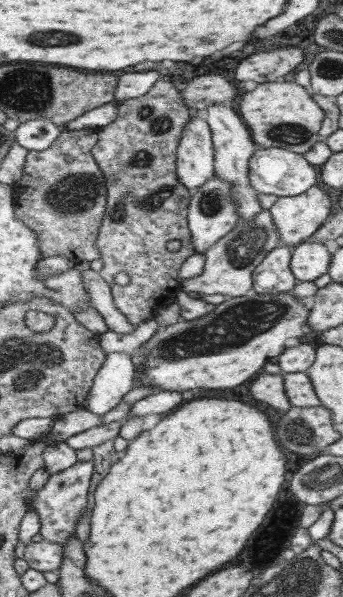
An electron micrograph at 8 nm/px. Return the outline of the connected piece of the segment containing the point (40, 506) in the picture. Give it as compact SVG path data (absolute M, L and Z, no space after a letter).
M76 460L68 468L50 474L37 491L24 488L24 501L28 506L34 507L40 519L39 534L42 540L62 545L66 542L66 538L70 538L70 534L74 534L77 518L86 509L92 471L92 460L82 462Z

